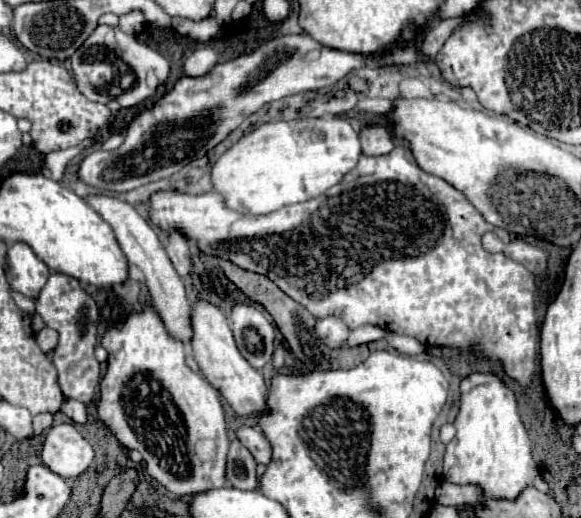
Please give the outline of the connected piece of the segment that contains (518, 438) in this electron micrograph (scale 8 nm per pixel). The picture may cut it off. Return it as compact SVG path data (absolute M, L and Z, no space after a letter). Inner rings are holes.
M470 374L460 382L460 410L454 420L456 438L446 446L444 480L454 484L476 484L490 498L516 498L524 486L534 482L538 466L532 460L532 442L518 416L514 392L496 374Z

